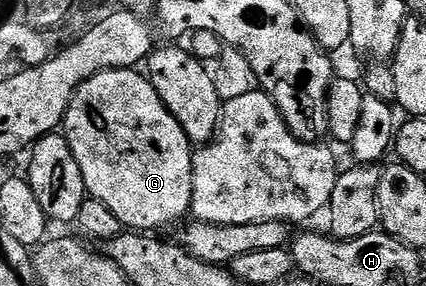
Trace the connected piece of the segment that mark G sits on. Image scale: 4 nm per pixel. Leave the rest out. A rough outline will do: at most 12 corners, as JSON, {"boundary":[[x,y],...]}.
{"boundary":[[136,69],[64,115],[85,192],[125,228],[191,212],[194,145]]}

